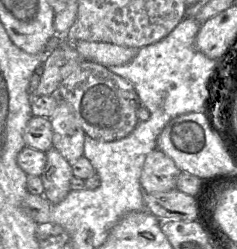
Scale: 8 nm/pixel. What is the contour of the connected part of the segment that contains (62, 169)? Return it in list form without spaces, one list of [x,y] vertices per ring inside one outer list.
[[[52,147],[46,152],[47,163],[41,175],[44,196],[52,204],[60,203],[71,190],[70,184],[73,178],[71,164]]]

